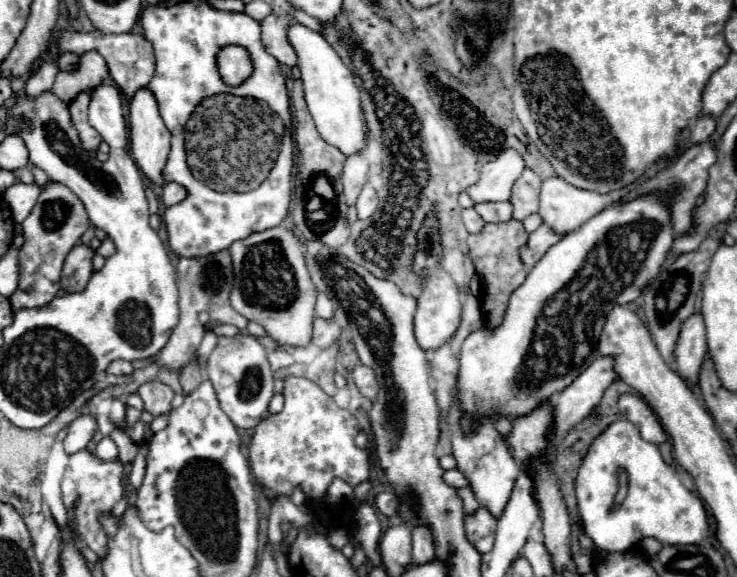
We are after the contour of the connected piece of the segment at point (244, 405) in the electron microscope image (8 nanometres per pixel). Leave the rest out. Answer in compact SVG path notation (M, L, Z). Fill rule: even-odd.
M236 334L232 338L218 336L218 346L208 358L206 374L218 392L220 408L234 422L234 426L248 430L270 416L268 404L274 396L274 376L266 358L266 350L258 338L250 334Z

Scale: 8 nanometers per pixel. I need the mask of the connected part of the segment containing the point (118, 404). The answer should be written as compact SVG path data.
M114 400L112 402L112 410L110 410L110 420L116 428L124 428L124 420L126 420L126 404L122 400Z

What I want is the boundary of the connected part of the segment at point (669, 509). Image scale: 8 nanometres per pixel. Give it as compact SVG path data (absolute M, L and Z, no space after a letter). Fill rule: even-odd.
M618 420L618 422L610 424L596 438L596 442L592 442L592 446L580 466L578 478L576 478L576 498L578 498L578 512L580 512L580 518L584 524L584 532L594 540L596 548L608 550L608 552L628 550L630 546L634 546L636 542L640 542L646 536L652 536L664 544L700 544L708 536L708 530L710 530L706 508L704 508L702 500L682 486L682 482L676 476L676 470L662 460L658 446L642 440L636 426L632 426L632 422L628 422L628 420ZM620 468L624 468L628 472L630 486L628 486L628 496L624 498L620 508L612 510L612 500L618 490L616 472Z

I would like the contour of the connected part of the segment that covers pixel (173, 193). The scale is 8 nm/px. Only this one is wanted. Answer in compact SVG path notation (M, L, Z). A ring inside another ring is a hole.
M168 182L164 186L164 192L162 192L162 200L166 206L174 206L174 204L180 204L184 198L186 198L186 188L176 184L176 182Z

